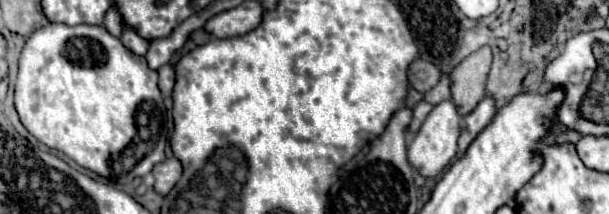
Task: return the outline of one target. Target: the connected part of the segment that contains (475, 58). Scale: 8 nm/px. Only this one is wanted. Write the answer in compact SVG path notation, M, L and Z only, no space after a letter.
M483 46L467 56L451 74L453 102L461 116L475 110L479 100L485 96L485 82L491 68L491 48Z

